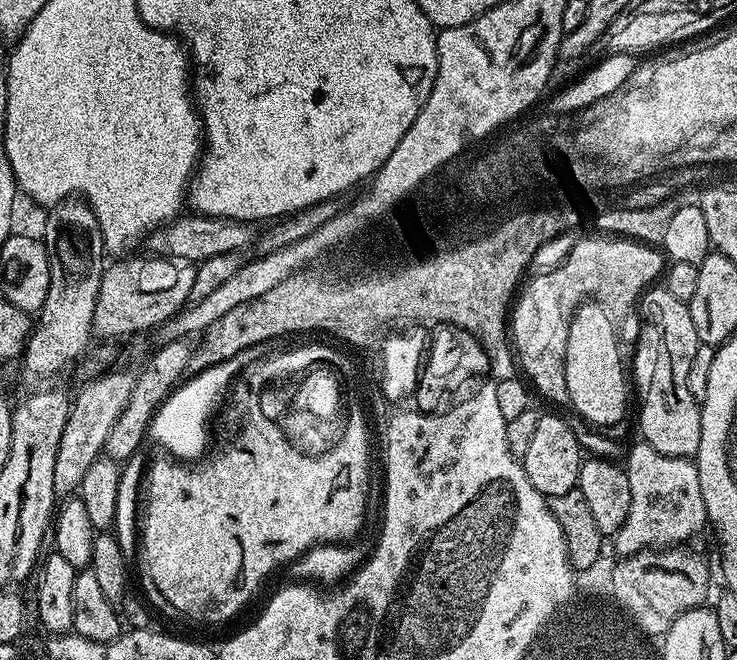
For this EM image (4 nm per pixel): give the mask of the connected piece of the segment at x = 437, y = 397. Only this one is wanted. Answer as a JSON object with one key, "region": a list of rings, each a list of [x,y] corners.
{"region":[[[452,324],[433,327],[427,341],[426,359],[423,361],[416,384],[414,401],[421,413],[440,416],[454,406],[474,398],[480,387],[489,379],[486,354],[477,340],[464,328]]]}

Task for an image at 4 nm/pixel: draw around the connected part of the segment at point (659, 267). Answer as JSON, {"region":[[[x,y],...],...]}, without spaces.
{"region":[[[595,235],[589,240],[578,241],[569,250],[564,264],[532,281],[529,279],[511,309],[510,343],[519,371],[525,377],[532,372],[532,364],[560,364],[564,354],[564,324],[570,326],[581,304],[599,297],[596,296],[599,292],[609,292],[612,295],[611,311],[617,317],[624,316],[637,307],[646,289],[655,285],[665,271],[665,257],[655,247],[627,238]]]}

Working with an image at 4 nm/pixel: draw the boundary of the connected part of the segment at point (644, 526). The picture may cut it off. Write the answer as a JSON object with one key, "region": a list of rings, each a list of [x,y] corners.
{"region":[[[637,442],[628,452],[626,471],[630,482],[630,508],[614,537],[617,557],[654,550],[659,546],[676,546],[688,540],[708,524],[706,502],[698,482],[698,470],[691,459],[667,456],[654,446]]]}

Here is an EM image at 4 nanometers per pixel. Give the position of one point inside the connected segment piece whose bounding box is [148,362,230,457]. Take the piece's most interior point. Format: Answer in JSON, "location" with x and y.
{"location":[179,424]}

